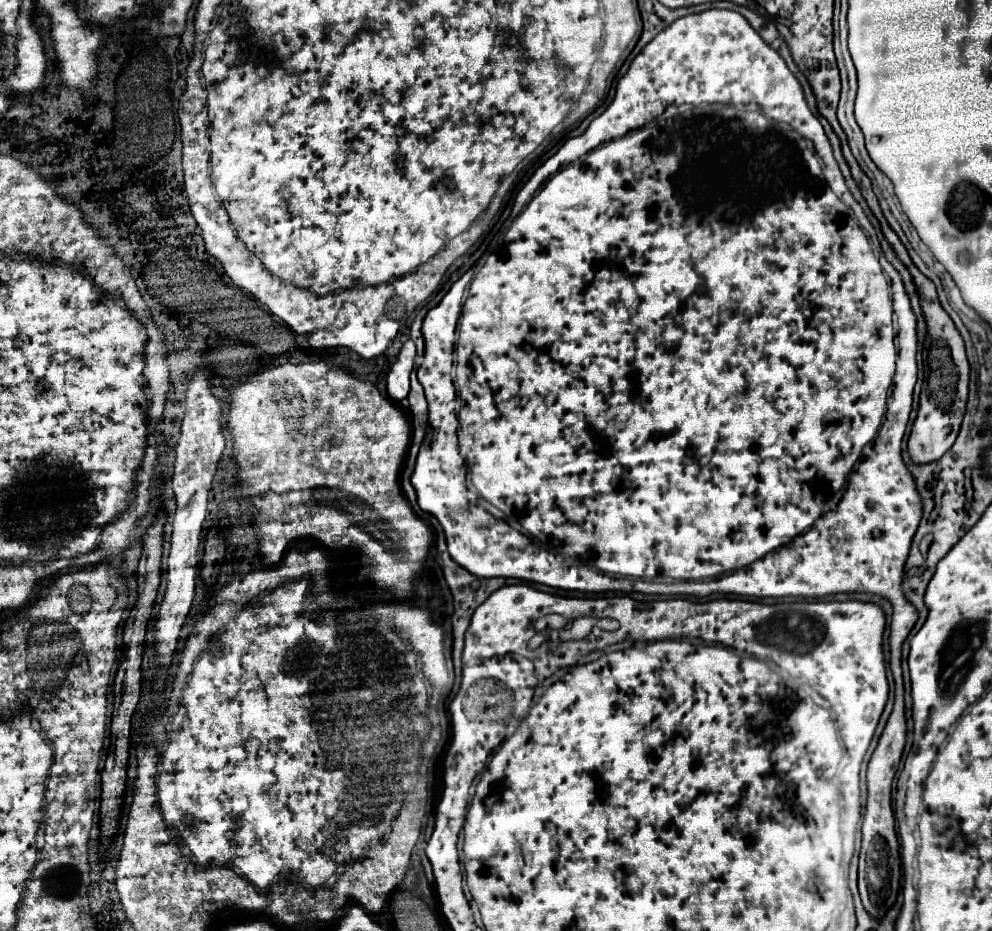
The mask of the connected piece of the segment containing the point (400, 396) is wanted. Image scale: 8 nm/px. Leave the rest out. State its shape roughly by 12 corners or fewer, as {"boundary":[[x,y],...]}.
{"boundary":[[409,339],[387,375],[387,393],[403,401],[415,365],[415,343]]}

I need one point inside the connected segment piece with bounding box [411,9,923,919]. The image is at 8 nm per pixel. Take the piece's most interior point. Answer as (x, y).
(665, 419)

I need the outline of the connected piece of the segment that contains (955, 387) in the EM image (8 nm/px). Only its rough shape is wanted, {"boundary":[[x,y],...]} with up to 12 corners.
{"boundary":[[881,221],[909,269],[927,323],[925,391],[909,435],[913,463],[939,459],[957,439],[969,361],[935,285]]}

